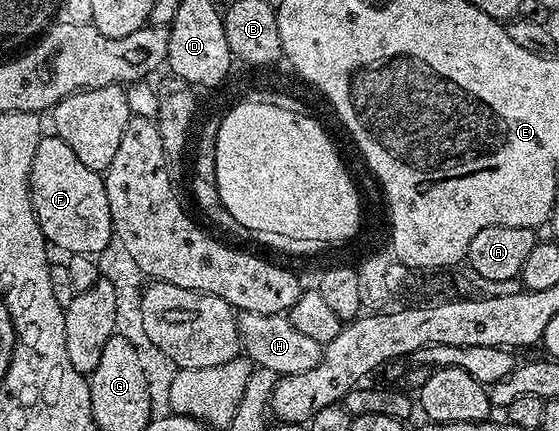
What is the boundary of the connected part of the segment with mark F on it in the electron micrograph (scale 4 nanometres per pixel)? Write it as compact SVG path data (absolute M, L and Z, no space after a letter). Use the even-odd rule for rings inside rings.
M54 134L44 135L40 140L37 150L33 154L31 163L31 173L29 174L31 183L31 205L35 211L37 222L43 231L48 245L64 248L64 253L74 254L86 252L88 254L100 254L113 244L113 233L111 231L111 215L109 214L109 198L105 194L103 177L98 172L89 170L60 136Z

